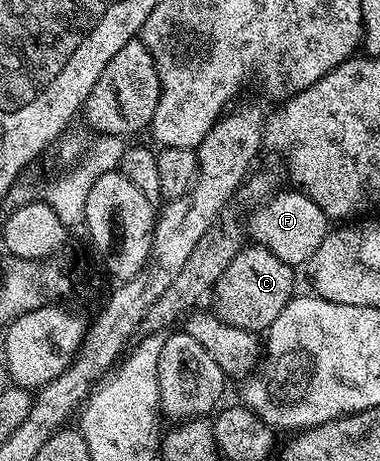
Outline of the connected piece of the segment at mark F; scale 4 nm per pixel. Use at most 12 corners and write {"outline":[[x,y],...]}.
{"outline":[[295,188],[246,221],[247,237],[293,268],[330,233],[322,208]]}

